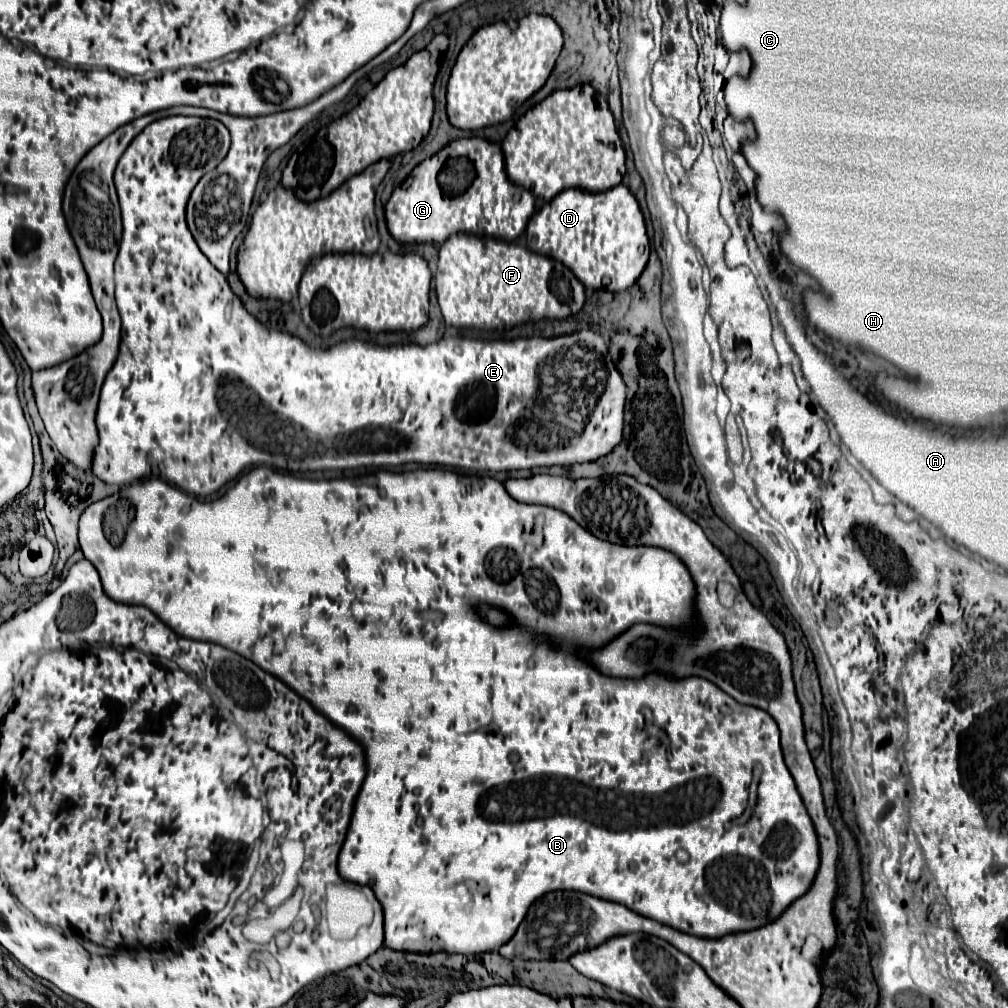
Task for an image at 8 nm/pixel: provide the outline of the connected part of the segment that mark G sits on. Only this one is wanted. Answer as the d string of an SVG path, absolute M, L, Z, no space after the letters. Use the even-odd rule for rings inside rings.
M459 138L441 148L431 158L423 160L413 172L399 184L385 206L387 228L397 242L433 242L443 244L449 236L467 232L475 236L493 236L507 242L519 238L525 230L535 208L535 198L529 190L511 184L505 174L505 158L499 144L483 138ZM451 158L467 158L473 164L473 182L465 186L461 194L441 198L441 184L437 180L441 168Z

